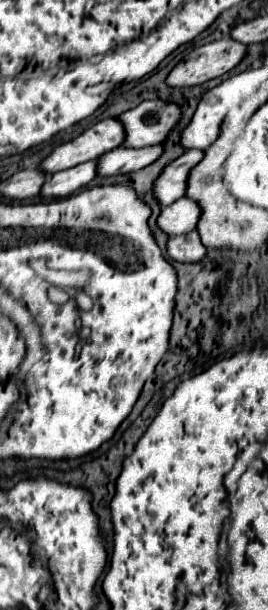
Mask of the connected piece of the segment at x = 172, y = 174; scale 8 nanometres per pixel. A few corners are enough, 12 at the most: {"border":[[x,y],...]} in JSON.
{"border":[[188,149],[154,183],[160,207],[184,197],[204,151]]}

